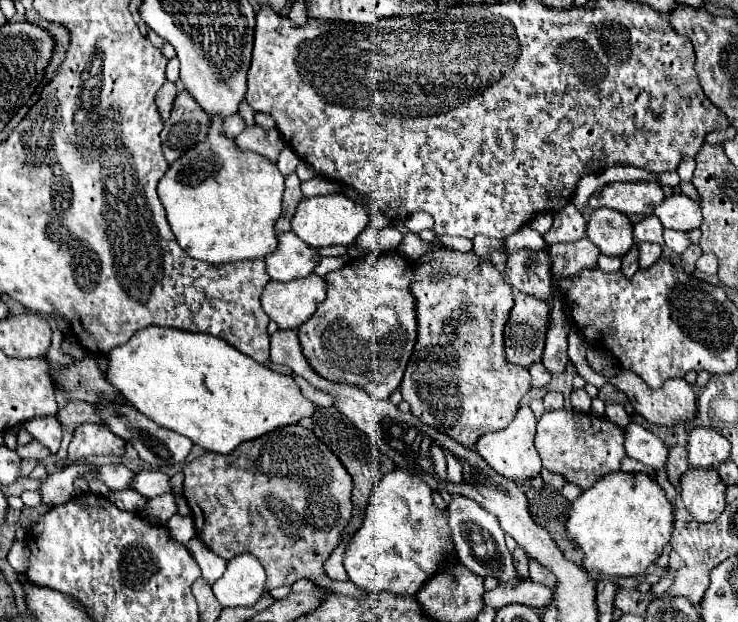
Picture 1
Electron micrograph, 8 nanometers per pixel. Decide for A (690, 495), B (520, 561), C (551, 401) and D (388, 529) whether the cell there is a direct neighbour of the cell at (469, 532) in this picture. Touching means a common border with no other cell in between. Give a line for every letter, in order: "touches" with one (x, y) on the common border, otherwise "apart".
A: apart
B: touches (514, 566)
C: apart
D: touches (450, 533)

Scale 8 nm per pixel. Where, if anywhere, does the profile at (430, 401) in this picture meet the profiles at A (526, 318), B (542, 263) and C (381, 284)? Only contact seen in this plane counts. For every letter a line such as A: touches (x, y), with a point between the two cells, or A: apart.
A: touches (503, 337)
B: touches (510, 285)
C: touches (417, 324)

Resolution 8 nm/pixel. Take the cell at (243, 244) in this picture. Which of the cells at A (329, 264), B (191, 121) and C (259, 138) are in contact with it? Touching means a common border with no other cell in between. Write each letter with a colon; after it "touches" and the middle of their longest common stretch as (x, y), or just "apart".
A: apart
B: touches (195, 145)
C: touches (252, 152)

